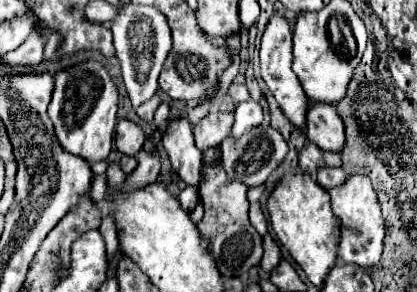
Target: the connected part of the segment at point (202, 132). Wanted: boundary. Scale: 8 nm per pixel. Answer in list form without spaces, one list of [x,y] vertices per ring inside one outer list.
[[[210,111],[200,123],[194,125],[194,141],[200,151],[218,147],[232,129],[234,115],[232,113],[220,113],[220,111]]]

